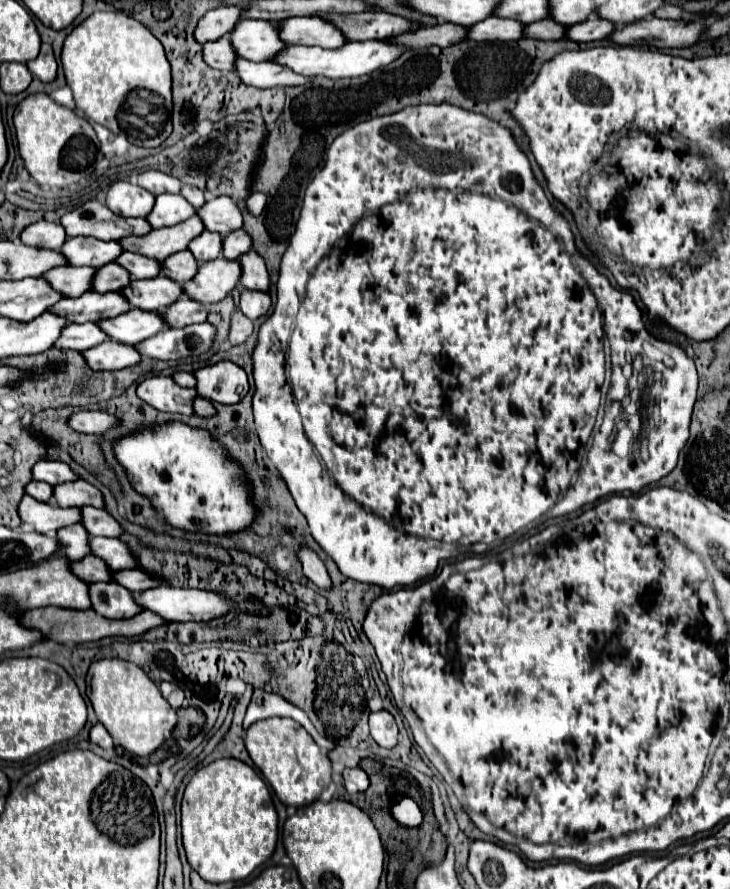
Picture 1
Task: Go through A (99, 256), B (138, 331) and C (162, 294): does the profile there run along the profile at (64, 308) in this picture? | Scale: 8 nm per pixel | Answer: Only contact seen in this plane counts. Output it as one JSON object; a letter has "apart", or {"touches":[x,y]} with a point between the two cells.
{"A":"apart","B":{"touches":[114,316]},"C":{"touches":[126,298]}}

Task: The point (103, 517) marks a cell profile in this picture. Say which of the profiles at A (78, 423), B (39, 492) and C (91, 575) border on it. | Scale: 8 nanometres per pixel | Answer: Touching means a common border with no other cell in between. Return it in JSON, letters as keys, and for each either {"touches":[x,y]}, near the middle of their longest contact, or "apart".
{"A":"apart","B":"apart","C":"apart"}

